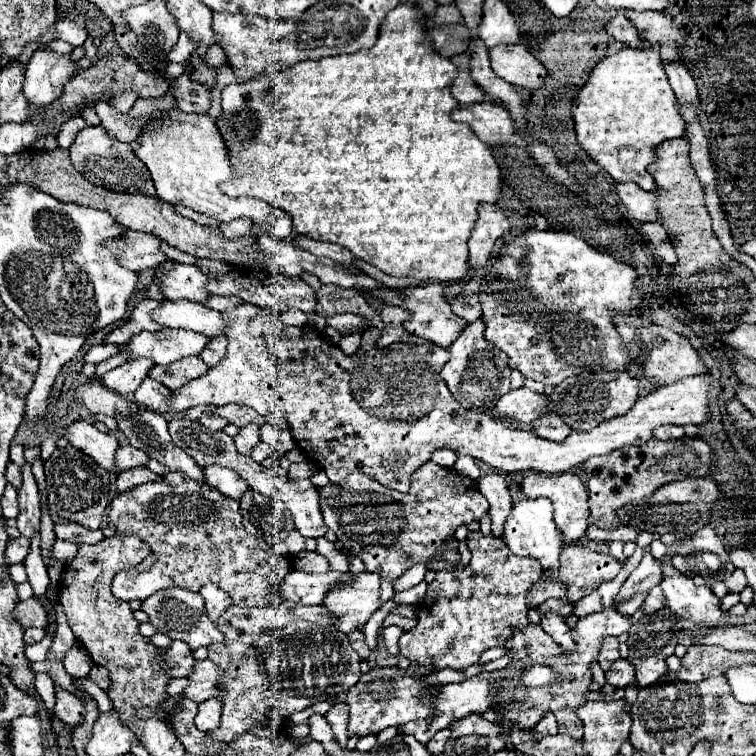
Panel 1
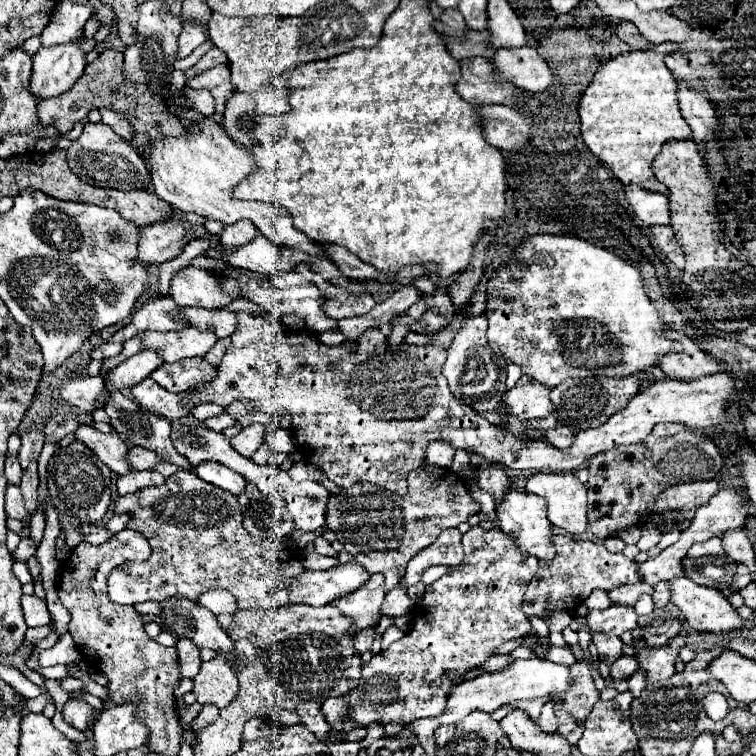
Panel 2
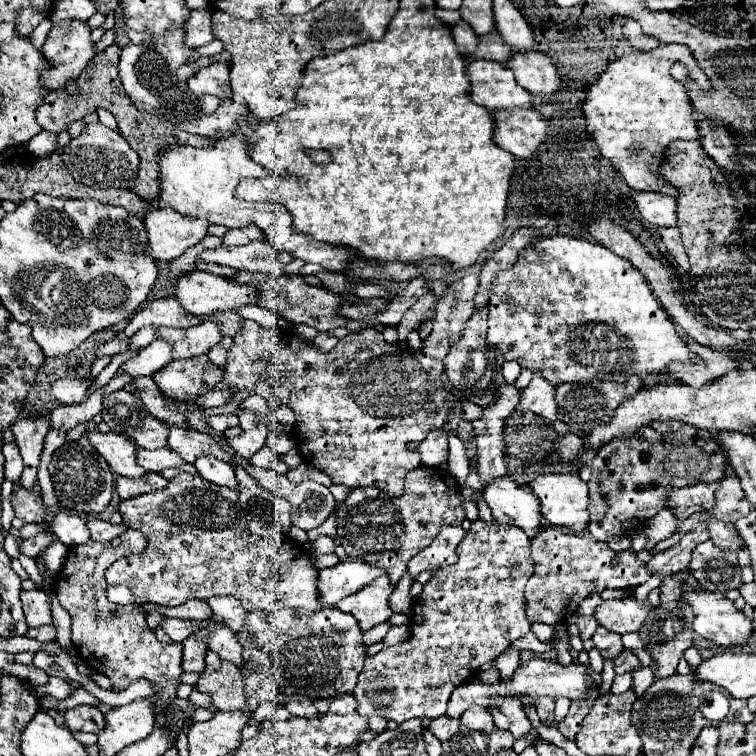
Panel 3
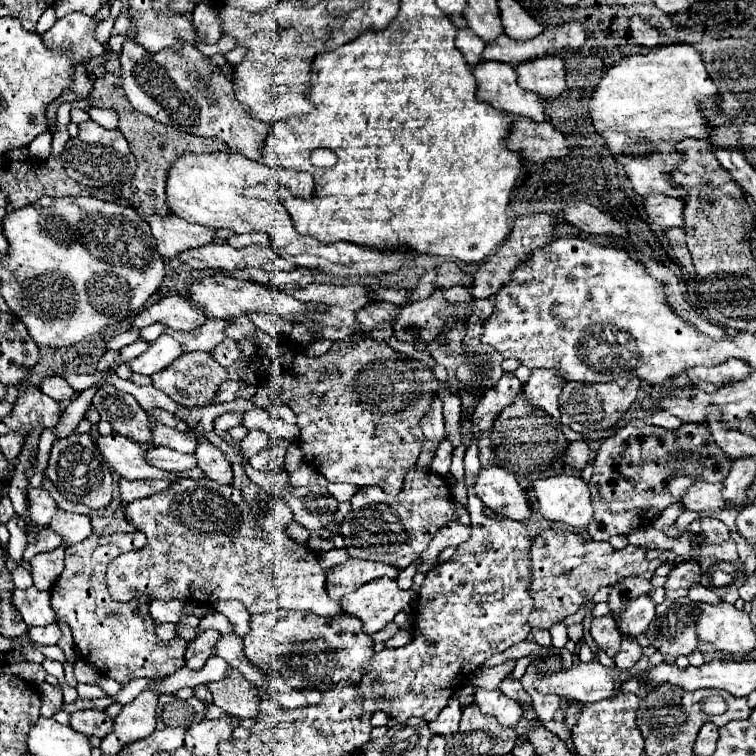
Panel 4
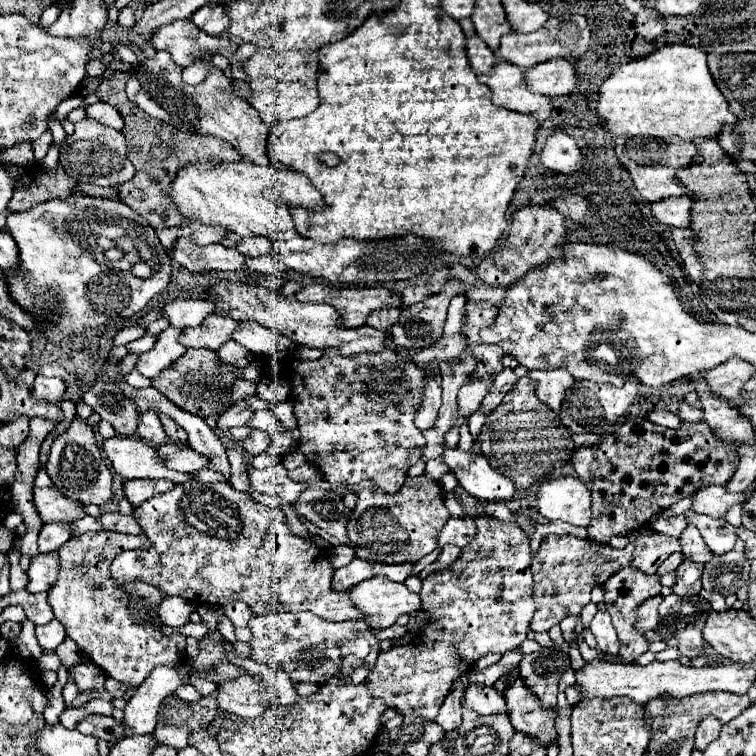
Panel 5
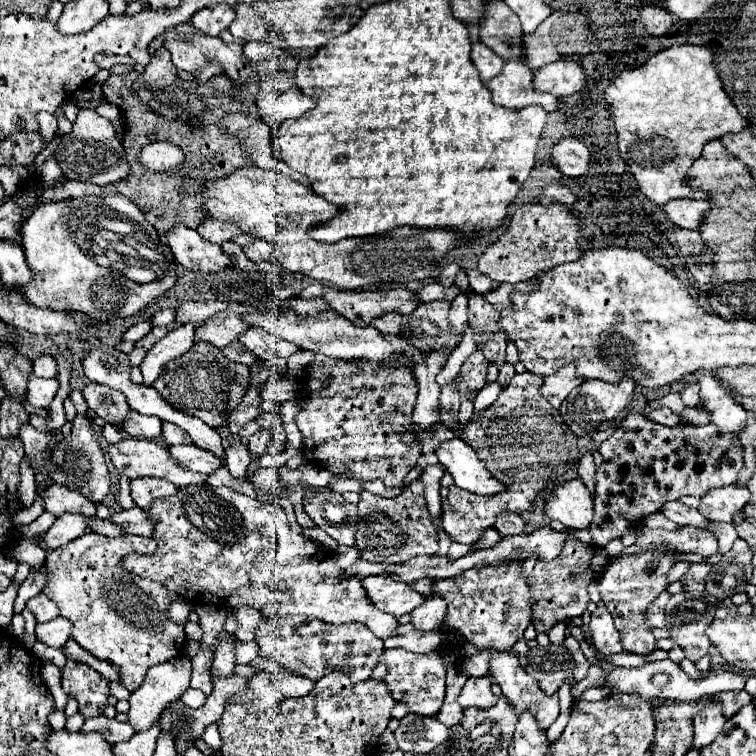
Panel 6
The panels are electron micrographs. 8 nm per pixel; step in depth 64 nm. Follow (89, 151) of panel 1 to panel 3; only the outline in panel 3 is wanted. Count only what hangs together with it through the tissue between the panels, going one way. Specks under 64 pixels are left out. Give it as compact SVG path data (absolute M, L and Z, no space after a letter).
M100 122L86 124L76 140L70 140L62 150L62 158L74 180L94 188L130 188L138 176L138 154L128 146L120 132L102 126Z

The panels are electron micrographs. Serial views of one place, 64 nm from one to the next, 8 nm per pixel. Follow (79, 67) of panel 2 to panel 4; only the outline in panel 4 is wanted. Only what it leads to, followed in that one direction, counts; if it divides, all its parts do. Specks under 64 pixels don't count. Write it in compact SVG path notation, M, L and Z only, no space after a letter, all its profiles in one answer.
M70 12L64 18L56 20L56 24L44 36L46 42L54 44L54 48L62 48L62 44L66 44L66 48L74 48L74 52L78 52L78 64L80 64L106 52L104 44L100 44L94 38L96 26L98 20L94 16L82 12Z

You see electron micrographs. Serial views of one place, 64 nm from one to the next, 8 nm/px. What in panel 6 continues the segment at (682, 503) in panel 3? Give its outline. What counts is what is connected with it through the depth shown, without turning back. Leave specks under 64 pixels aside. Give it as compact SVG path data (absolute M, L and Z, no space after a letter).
M722 486L710 490L702 500L700 500L700 512L716 522L728 522L732 524L732 518L740 512L744 512L746 504L750 500L750 490L746 486Z

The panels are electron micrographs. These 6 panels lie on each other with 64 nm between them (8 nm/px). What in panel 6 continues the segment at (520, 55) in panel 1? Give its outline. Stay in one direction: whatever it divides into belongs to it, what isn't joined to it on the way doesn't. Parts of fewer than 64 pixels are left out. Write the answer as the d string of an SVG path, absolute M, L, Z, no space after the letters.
M560 60L558 64L550 64L546 68L534 70L534 88L540 92L550 92L554 96L570 96L586 88L586 70L578 62Z

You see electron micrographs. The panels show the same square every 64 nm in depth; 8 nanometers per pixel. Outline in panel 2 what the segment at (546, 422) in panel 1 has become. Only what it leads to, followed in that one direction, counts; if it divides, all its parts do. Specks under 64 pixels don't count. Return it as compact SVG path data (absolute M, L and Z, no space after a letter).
M560 426L556 430L546 430L544 438L546 438L548 444L552 444L554 448L558 448L562 452L570 450L572 444L574 444L574 440L576 440L576 436L572 434L572 430L568 426Z

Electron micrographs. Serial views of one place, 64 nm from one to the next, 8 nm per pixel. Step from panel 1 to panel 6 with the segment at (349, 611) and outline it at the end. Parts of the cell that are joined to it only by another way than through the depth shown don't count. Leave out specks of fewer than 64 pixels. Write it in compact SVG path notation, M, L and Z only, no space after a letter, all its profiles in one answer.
M366 576L362 578L362 586L366 588L370 600L378 610L394 614L398 618L426 602L426 596L416 592L410 584L396 582L384 576Z

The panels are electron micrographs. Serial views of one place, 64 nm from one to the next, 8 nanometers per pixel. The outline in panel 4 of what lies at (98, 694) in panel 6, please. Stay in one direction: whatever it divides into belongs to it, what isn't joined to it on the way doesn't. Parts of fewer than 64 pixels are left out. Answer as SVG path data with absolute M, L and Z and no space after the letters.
M78 660L74 664L74 674L76 674L76 680L82 684L98 684L98 678L100 678L100 672L86 660Z

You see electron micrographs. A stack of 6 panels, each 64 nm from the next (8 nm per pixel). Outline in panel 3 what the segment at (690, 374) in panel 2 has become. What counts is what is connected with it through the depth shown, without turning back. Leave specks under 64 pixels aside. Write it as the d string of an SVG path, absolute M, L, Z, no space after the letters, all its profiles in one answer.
M698 344L694 346L694 350L702 354L702 364L670 364L670 374L692 388L706 388L718 376L730 370L742 370L740 362L732 358L730 352L712 350L708 346L698 346Z

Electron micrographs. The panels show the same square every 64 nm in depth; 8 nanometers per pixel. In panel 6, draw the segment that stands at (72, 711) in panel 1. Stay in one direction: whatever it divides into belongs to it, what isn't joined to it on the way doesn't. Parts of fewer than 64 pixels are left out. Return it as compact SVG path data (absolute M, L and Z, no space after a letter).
M98 716L94 720L86 720L82 726L82 732L100 732L102 736L106 736L110 744L118 744L118 742L130 740L134 734L134 728L128 722L118 722L106 716Z

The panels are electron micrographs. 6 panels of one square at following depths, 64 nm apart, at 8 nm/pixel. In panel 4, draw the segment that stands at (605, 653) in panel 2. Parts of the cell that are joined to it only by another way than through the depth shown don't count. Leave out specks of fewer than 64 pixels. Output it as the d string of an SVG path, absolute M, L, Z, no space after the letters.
M600 616L594 618L590 624L590 636L594 638L594 642L608 654L608 656L616 656L618 648L620 648L620 630L616 628L616 622L612 616Z

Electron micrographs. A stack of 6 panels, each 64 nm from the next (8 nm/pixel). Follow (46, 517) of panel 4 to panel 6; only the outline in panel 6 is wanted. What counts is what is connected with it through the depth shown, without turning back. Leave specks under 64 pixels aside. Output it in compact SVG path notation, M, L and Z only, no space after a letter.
M52 484L44 496L44 508L54 516L60 516L62 512L82 512L84 516L94 516L96 506L98 504L86 498L84 494L68 490L60 484Z

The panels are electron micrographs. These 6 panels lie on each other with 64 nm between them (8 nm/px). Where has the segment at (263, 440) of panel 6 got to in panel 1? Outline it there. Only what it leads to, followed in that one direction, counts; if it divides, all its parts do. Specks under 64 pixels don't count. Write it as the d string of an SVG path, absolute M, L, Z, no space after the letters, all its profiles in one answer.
M248 424L244 428L240 428L240 432L234 436L236 442L236 450L240 454L250 454L252 448L260 442L260 434L258 434L260 426L258 424Z

